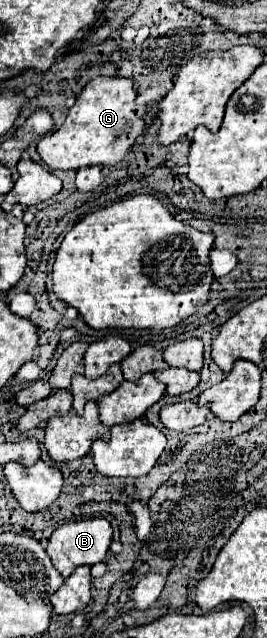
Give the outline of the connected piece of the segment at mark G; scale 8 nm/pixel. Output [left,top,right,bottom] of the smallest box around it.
[37,77,145,169]

